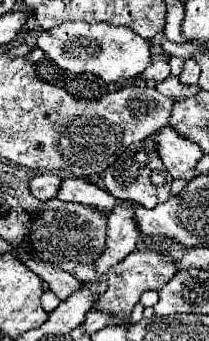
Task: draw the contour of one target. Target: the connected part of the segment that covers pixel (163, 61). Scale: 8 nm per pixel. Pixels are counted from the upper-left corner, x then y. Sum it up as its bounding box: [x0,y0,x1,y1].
[140,54,170,82]

